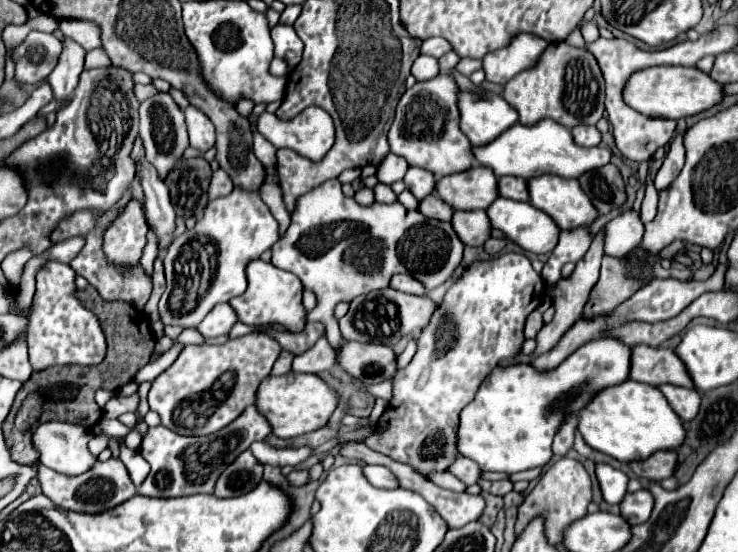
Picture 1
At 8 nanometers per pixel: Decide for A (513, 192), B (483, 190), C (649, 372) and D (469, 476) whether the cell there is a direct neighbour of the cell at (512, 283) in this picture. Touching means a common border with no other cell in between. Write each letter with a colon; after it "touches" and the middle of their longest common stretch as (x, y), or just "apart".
A: apart
B: apart
C: apart
D: touches (453, 463)

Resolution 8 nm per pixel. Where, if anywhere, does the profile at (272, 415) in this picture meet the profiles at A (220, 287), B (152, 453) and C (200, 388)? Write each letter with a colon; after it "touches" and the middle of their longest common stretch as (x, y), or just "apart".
A: apart
B: touches (263, 416)
C: touches (257, 388)

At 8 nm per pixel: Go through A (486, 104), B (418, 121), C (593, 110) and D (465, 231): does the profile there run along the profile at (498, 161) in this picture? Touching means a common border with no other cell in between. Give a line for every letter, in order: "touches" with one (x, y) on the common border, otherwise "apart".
A: touches (497, 137)
B: touches (473, 155)
C: touches (543, 119)
D: apart

